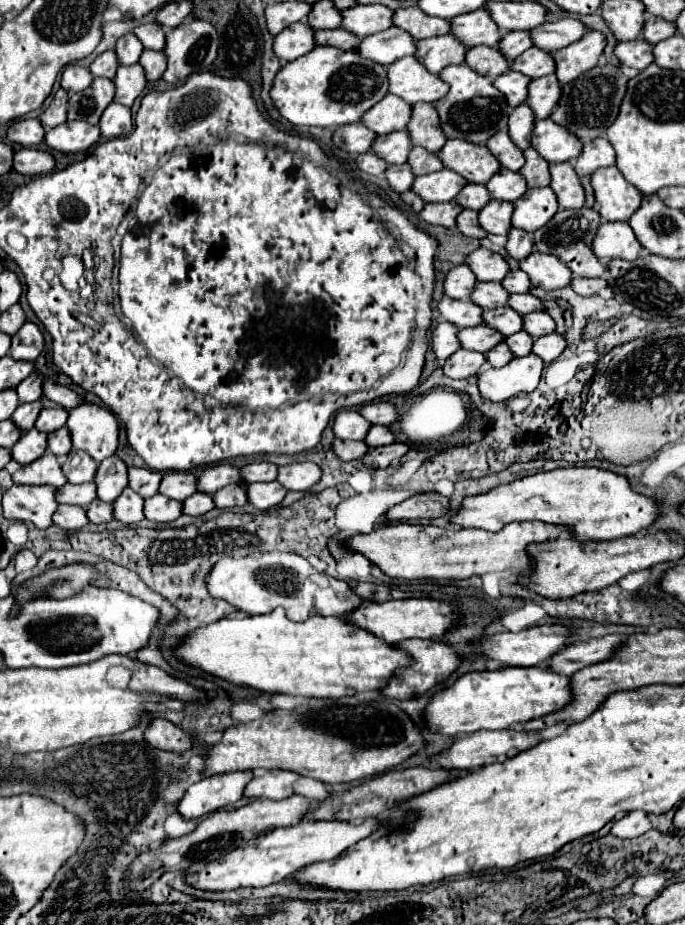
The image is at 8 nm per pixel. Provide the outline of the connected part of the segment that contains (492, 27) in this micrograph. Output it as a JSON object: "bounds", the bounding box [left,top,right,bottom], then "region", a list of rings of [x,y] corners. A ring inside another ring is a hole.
{"bounds":[450,8,502,48],"region":[[[482,8],[476,12],[468,12],[452,18],[450,34],[468,48],[478,44],[496,46],[502,36],[502,32],[496,30],[496,24],[492,22],[492,18],[488,18],[488,14],[484,14]]]}

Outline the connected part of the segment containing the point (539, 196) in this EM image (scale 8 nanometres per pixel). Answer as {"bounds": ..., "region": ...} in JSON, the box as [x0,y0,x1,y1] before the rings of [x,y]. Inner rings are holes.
{"bounds":[512,188,558,232],"region":[[[528,188],[522,198],[514,202],[512,226],[524,232],[536,232],[558,210],[556,194],[550,188]]]}

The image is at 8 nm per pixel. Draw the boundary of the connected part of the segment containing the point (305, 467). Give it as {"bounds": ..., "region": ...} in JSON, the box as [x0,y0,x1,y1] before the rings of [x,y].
{"bounds":[276,462,322,490],"region":[[[294,462],[278,468],[276,482],[286,490],[310,490],[322,476],[322,470],[314,462]]]}

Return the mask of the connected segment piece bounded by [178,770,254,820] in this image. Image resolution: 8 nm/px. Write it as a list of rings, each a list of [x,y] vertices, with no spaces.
[[[252,770],[208,776],[186,790],[184,798],[178,804],[178,812],[184,818],[194,820],[212,814],[220,808],[226,808],[228,804],[234,804],[242,798],[244,788],[252,780],[252,776]]]

